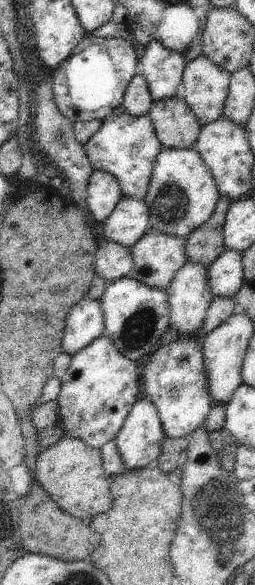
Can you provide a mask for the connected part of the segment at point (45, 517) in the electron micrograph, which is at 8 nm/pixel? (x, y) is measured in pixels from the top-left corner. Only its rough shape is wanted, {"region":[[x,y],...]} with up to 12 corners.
{"region":[[32,483],[20,507],[26,554],[72,563],[100,545],[87,521]]}

